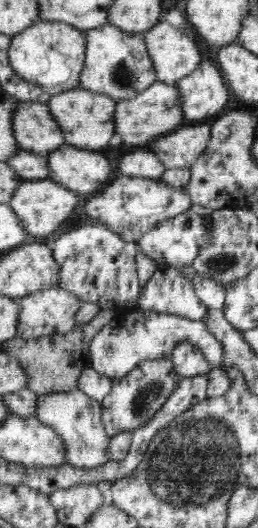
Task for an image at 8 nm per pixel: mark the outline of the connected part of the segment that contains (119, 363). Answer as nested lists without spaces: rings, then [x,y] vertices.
[[[122,307],[116,316],[93,338],[89,345],[88,366],[112,380],[123,378],[133,372],[145,360],[173,358],[172,350],[179,342],[189,342],[201,350],[211,367],[224,364],[221,342],[209,333],[203,321],[179,317],[175,314]]]

